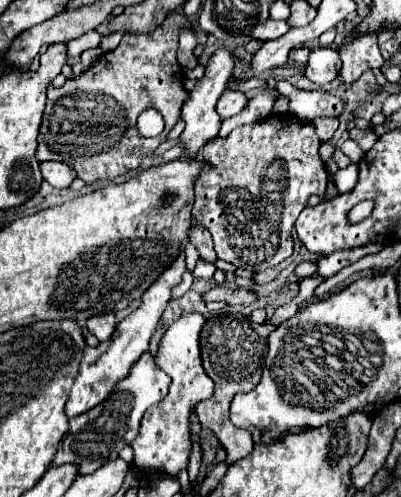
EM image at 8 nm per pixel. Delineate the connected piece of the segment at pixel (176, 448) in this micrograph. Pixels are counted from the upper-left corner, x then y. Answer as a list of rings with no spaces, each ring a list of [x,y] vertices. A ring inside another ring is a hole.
[[[189,313],[181,317],[167,329],[167,333],[159,343],[157,355],[153,357],[155,365],[171,377],[171,387],[169,393],[157,405],[147,409],[147,413],[141,419],[139,435],[131,443],[133,465],[139,469],[143,477],[155,473],[177,477],[179,471],[185,471],[189,467],[189,457],[193,449],[189,413],[195,411],[195,405],[199,401],[215,393],[215,383],[211,381],[211,377],[207,377],[199,355],[199,333],[203,325],[205,325],[205,317],[201,317],[199,313]]]

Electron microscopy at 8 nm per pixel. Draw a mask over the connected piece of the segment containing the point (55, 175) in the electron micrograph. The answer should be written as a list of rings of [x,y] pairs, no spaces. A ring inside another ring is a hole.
[[[43,161],[41,163],[41,175],[43,179],[53,187],[69,187],[69,183],[75,179],[75,173],[69,165],[61,161]]]

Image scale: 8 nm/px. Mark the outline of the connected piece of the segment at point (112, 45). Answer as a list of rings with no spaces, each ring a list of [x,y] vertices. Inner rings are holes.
[[[122,31],[117,33],[111,33],[109,35],[103,36],[100,47],[104,53],[114,50],[120,43],[123,35]]]

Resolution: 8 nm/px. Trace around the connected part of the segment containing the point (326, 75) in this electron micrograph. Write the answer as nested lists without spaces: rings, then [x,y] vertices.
[[[319,47],[319,49],[311,51],[303,75],[309,81],[313,81],[315,85],[325,85],[337,77],[339,65],[341,65],[341,61],[339,61],[337,49]]]

